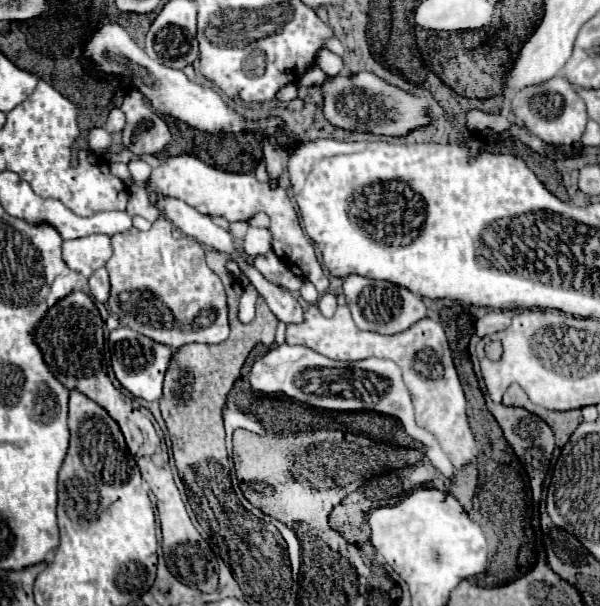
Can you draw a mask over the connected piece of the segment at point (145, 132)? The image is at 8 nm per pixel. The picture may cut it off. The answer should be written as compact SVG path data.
M138 90L128 92L120 108L126 114L122 144L134 154L156 154L172 140L168 124L154 112Z

